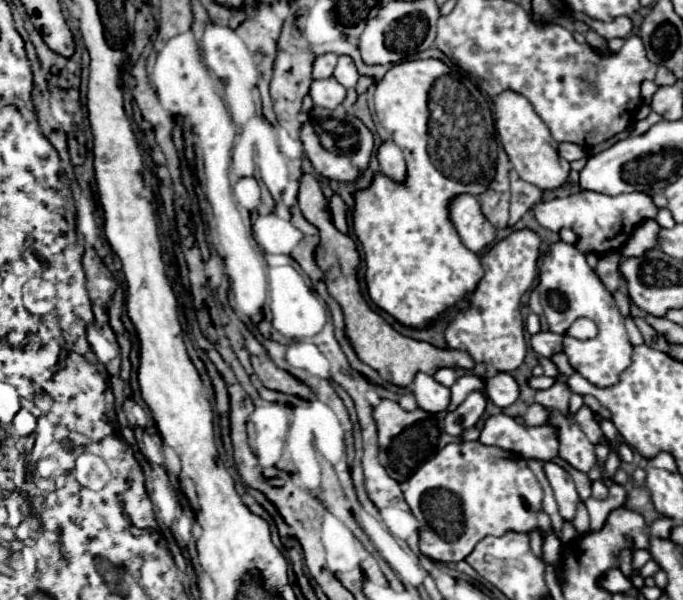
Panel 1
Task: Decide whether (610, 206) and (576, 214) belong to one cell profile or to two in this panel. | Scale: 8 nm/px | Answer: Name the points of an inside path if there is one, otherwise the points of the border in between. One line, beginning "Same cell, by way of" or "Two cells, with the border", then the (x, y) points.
Same cell, by way of (593, 213)

